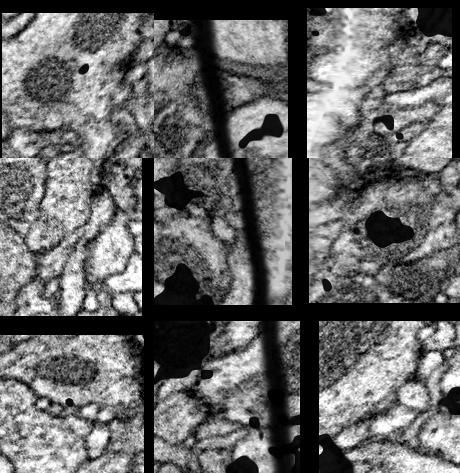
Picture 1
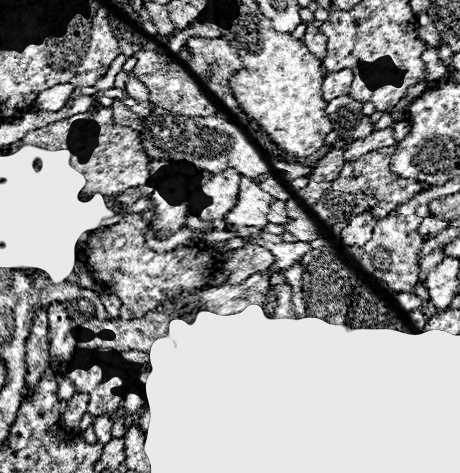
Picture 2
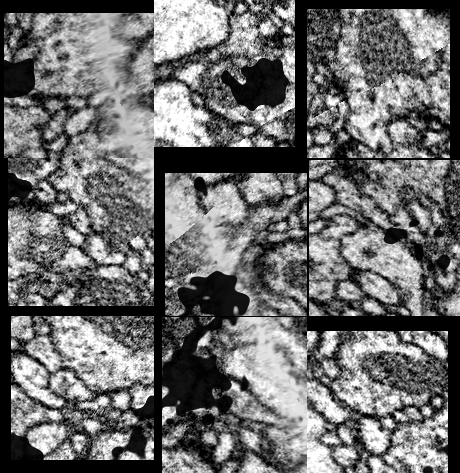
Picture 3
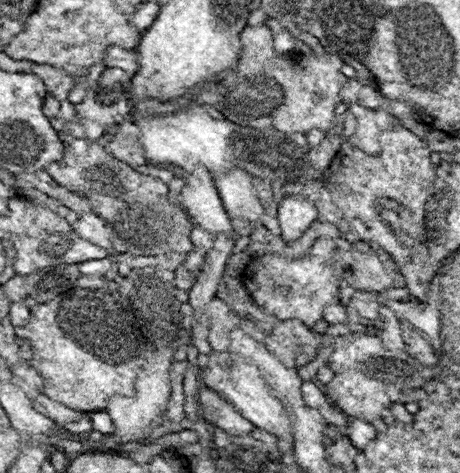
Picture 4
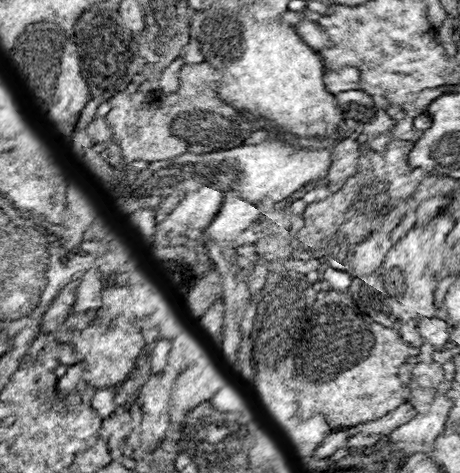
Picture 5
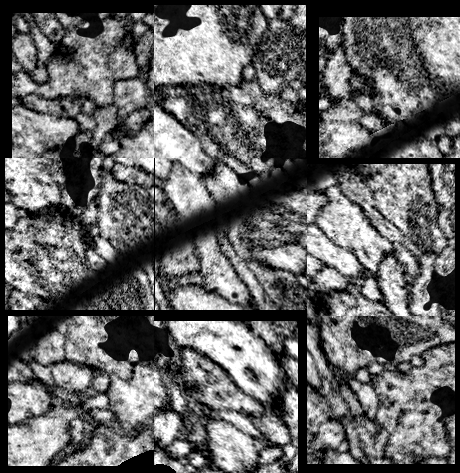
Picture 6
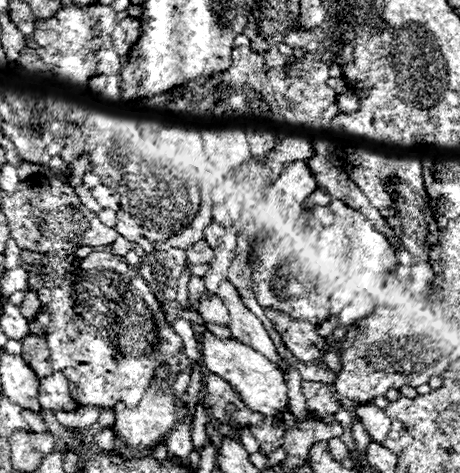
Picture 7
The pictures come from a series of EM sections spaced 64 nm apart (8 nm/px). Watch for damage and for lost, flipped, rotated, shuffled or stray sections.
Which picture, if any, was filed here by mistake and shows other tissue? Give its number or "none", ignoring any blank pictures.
none

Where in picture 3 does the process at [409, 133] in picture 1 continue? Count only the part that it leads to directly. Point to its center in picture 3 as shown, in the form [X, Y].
[53, 150]

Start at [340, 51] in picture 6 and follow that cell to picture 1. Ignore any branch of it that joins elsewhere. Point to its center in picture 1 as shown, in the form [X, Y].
[154, 24]

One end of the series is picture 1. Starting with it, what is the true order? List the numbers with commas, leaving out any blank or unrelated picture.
1, 6, 7, 3, 4, 5, 2

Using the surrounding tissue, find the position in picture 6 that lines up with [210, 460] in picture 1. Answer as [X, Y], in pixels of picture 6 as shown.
[277, 461]

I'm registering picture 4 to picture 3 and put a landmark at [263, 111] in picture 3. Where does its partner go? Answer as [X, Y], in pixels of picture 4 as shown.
[287, 121]

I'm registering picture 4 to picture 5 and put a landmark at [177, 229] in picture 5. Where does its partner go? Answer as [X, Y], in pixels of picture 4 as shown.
[258, 226]

